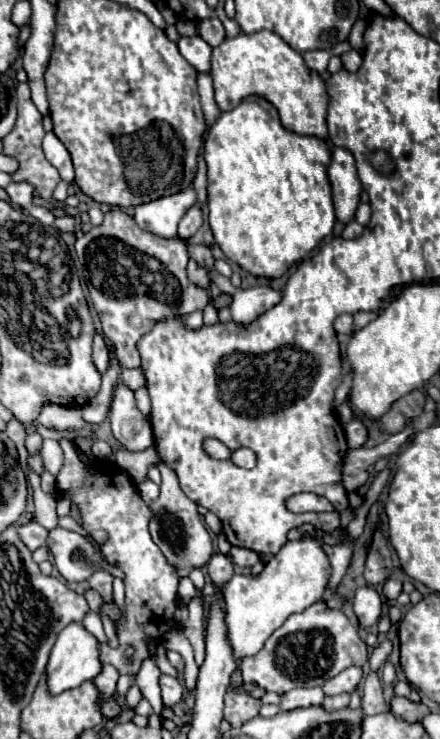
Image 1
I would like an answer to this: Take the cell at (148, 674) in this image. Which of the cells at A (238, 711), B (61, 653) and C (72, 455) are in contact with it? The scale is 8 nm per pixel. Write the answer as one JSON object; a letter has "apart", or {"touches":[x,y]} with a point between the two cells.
{"A":"apart","B":"apart","C":{"touches":[142,664]}}

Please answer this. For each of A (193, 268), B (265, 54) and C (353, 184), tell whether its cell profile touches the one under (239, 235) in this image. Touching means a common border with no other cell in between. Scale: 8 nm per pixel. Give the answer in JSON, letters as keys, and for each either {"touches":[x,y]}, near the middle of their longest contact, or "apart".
{"A":"apart","B":{"touches":[278,116]},"C":{"touches":[330,184]}}

